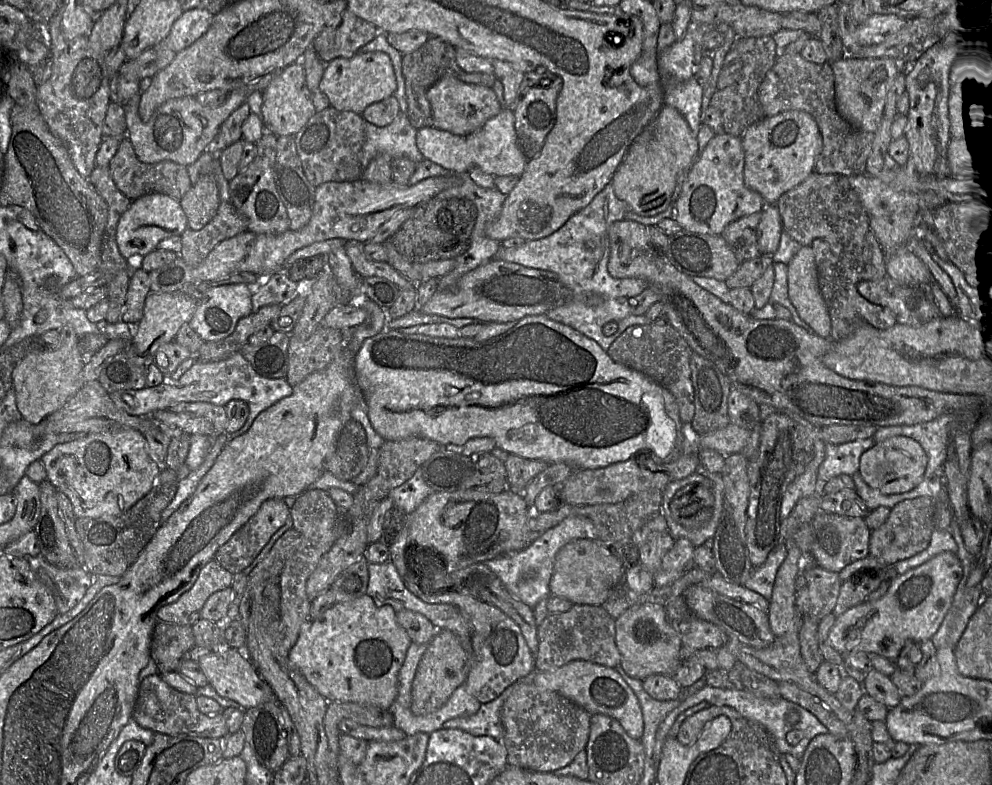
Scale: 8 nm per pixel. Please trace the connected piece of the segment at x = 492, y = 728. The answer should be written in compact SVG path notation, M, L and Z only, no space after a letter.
M536 670L511 684L494 700L483 703L478 711L468 717L457 717L446 721L442 729L460 729L473 736L490 736L498 742L503 742L504 729L501 723L501 709L515 686L520 683L533 683Z

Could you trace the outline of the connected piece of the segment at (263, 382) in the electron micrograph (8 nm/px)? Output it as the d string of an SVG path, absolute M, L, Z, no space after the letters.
M238 351L224 360L215 362L196 362L178 380L165 379L155 387L140 390L123 390L109 394L118 408L131 416L148 416L157 410L167 410L179 402L205 402L224 407L231 400L245 401L249 406L249 415L244 426L234 433L226 433L227 442L246 433L255 418L265 409L292 394L293 387L285 378L269 379L254 371L250 363Z

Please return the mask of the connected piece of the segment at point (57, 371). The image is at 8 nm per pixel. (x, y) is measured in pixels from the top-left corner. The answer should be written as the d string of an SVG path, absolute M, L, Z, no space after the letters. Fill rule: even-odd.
M72 326L56 330L60 334L60 347L54 350L38 350L27 354L12 372L12 387L16 394L21 417L31 424L39 424L61 409L84 385L82 370L86 362L79 349L79 337Z

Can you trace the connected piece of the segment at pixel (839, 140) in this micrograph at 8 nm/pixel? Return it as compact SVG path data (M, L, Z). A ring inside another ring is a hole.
M780 52L758 87L758 97L765 117L799 110L815 119L822 135L823 148L815 162L814 172L847 177L865 173L875 133L853 128L837 112L834 73L829 62L816 64L804 59L800 53Z

